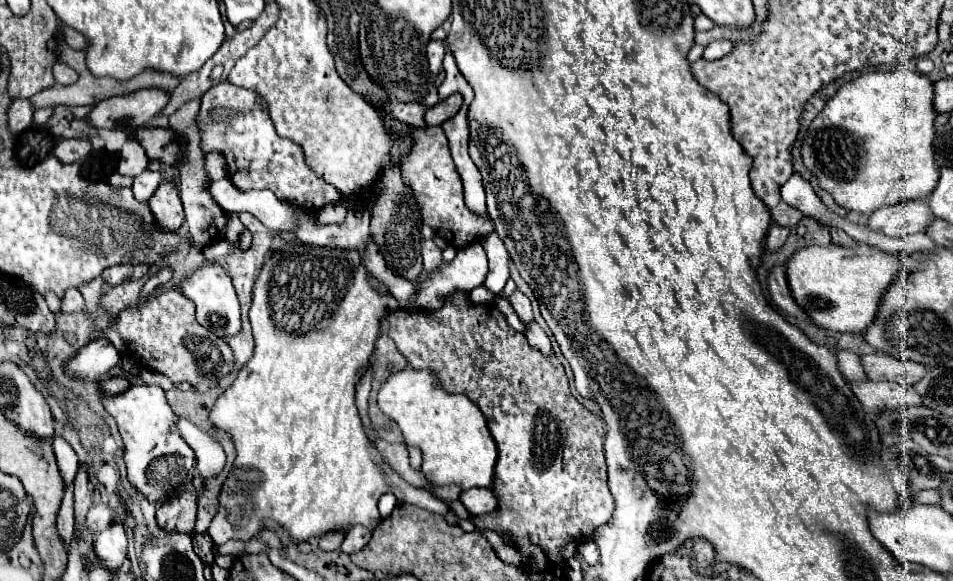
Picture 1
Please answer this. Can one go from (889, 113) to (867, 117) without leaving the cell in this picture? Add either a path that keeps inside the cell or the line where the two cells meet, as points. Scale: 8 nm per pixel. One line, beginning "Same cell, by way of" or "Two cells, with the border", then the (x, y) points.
Same cell, by way of (878, 114)

